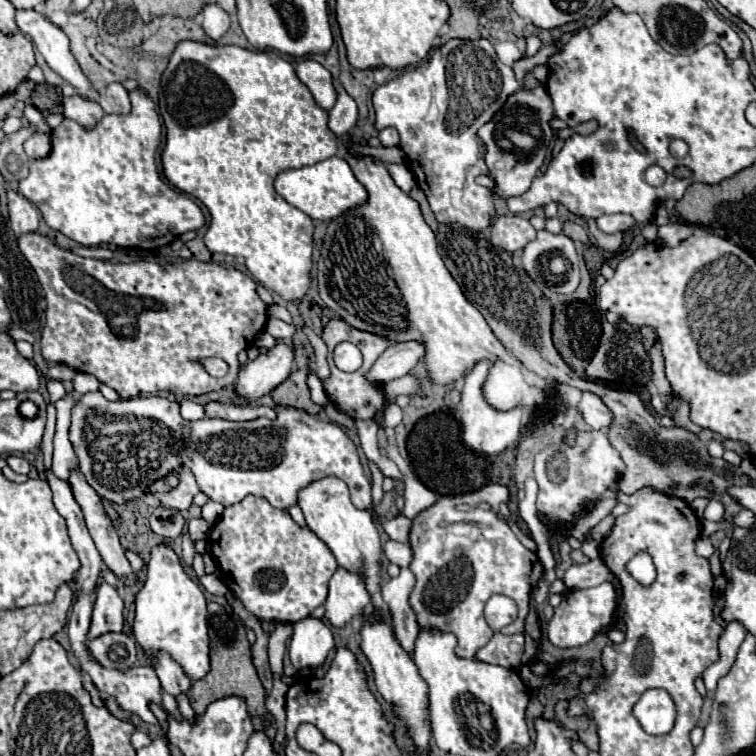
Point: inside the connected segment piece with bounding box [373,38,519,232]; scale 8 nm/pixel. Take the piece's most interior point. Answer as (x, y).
(437, 106)

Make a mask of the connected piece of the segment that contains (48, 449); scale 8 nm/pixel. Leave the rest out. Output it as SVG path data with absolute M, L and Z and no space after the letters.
M55 406L47 408L47 430L43 434L43 470L51 468L51 452L53 452L53 434L55 434Z

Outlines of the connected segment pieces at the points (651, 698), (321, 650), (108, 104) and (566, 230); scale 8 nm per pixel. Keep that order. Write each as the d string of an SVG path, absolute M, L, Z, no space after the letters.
M647 690L635 704L633 714L647 734L663 736L675 726L677 706L667 690Z
M305 618L293 624L289 656L295 670L321 668L333 646L331 628L323 620Z
M109 84L99 94L99 104L105 110L105 114L129 114L131 112L129 92L123 88L123 84Z
M565 222L565 226L563 226L563 234L565 234L565 236L569 236L573 242L581 242L581 244L589 246L589 236L587 236L585 228L581 228L579 224Z

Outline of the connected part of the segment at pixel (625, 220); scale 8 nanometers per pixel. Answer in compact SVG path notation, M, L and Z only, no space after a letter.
M603 214L597 220L597 228L603 230L605 234L615 234L615 232L625 232L635 226L635 220L627 214Z

